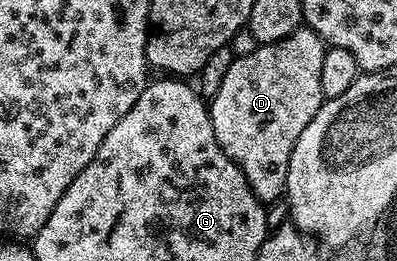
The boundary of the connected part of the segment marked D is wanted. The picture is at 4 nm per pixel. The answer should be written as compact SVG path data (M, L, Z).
M309 28L294 30L278 42L260 44L256 52L234 59L228 76L220 80L220 88L209 99L212 128L220 148L244 172L252 192L264 204L285 195L292 148L323 104L320 67L326 49L327 43Z

